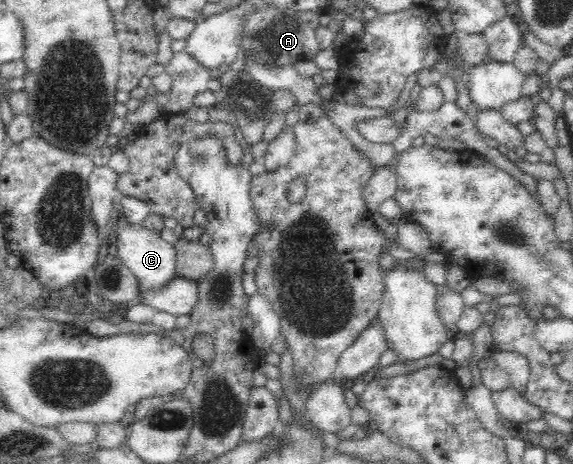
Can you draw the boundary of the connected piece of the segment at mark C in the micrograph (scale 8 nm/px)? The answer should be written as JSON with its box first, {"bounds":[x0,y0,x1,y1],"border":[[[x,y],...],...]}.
{"bounds":[114,223,177,292],"border":[[[128,223],[118,229],[114,240],[116,241],[116,255],[124,260],[124,264],[138,278],[140,292],[160,287],[177,275],[175,272],[175,247],[162,239],[158,230],[145,227],[143,223]]]}

